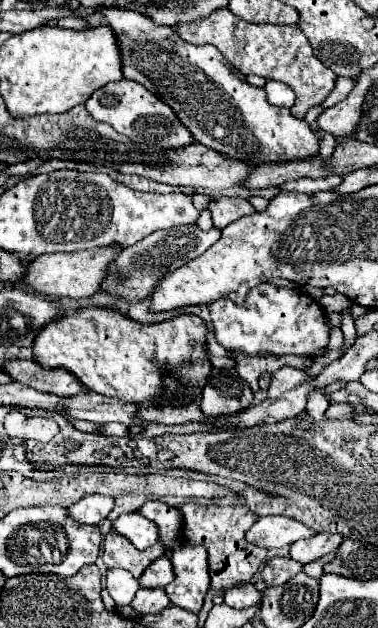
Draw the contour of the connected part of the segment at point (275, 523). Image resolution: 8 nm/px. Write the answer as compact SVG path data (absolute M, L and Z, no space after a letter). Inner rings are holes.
M263 516L247 532L247 542L263 548L281 548L297 540L315 536L313 528L307 528L303 522L297 522L287 516Z

